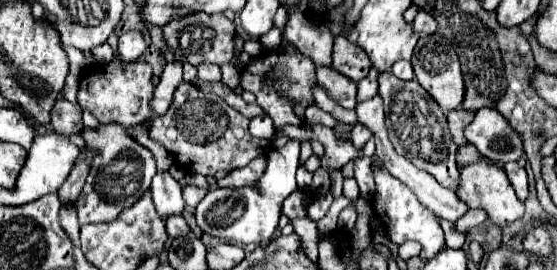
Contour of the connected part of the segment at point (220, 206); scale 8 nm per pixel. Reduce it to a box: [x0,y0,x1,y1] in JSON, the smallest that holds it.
[195,139,299,245]

